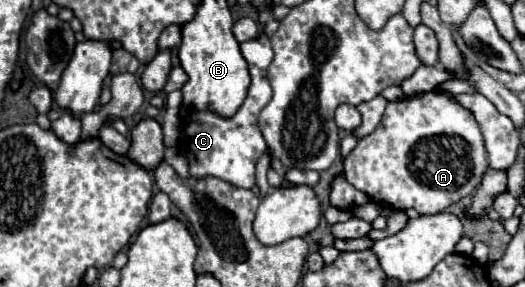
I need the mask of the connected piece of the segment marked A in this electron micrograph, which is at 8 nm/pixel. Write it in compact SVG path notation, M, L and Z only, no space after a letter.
M427 91L387 103L375 131L345 157L345 177L375 203L433 215L473 195L487 171L487 149L475 115L445 91Z

